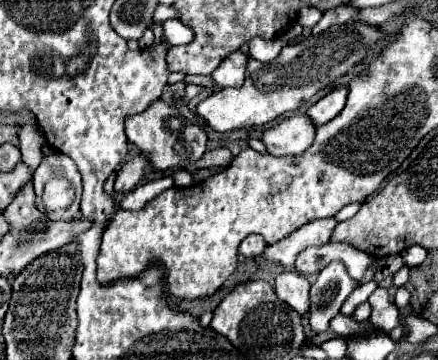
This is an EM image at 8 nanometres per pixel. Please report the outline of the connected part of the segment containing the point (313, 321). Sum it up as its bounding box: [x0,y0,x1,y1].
[308,261,356,335]

